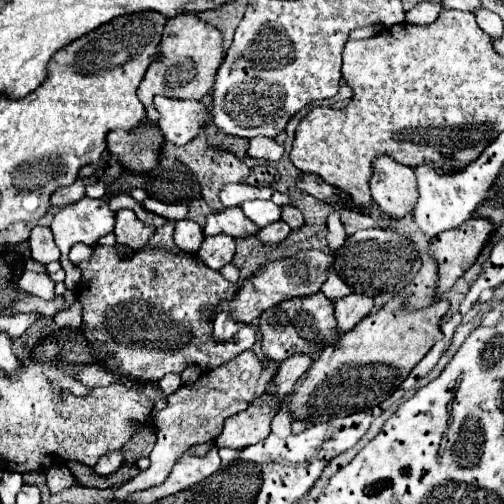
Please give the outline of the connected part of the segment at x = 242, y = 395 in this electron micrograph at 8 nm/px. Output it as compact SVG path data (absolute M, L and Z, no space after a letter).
M248 350L224 366L204 372L192 386L180 386L174 394L170 394L166 398L168 400L166 408L162 408L154 420L154 430L156 430L158 442L150 454L150 466L144 472L136 474L126 484L122 484L114 492L114 500L124 500L132 492L162 484L166 480L166 476L170 474L176 458L182 456L182 452L186 452L190 446L216 440L222 432L224 420L238 412L244 412L250 406L250 402L254 400L256 382L260 378L260 374L262 374L262 362L256 358L254 352Z

